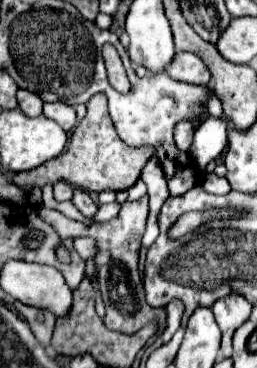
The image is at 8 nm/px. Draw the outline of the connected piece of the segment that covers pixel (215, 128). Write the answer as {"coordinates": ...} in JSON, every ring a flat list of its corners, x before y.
{"coordinates":[[206,115,202,119,200,129,194,133,194,141,188,153,194,157,200,171,204,171,212,159,220,157,226,145,228,145,228,123,220,117]]}

